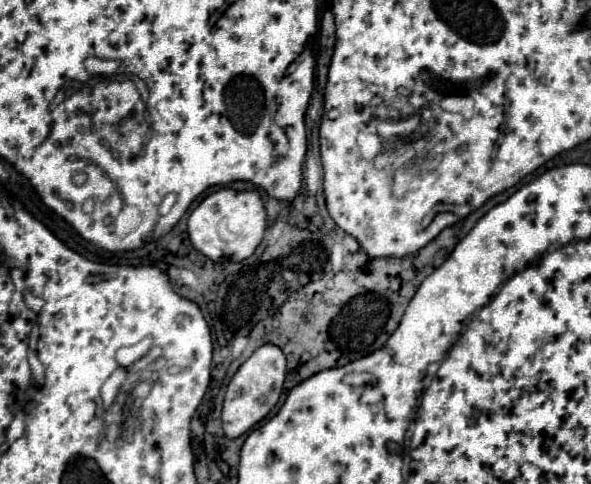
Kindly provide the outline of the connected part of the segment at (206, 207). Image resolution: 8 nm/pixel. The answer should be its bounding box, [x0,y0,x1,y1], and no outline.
[187,189,267,261]

